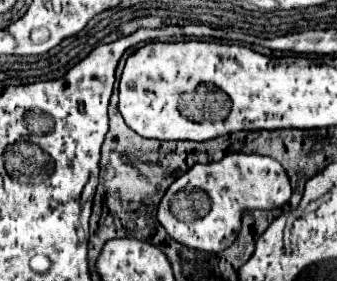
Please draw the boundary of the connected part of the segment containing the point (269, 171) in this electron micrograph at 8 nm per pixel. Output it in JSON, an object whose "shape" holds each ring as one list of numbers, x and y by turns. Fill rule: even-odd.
{"shape":[[232,153,218,163,194,165,176,179,158,207,160,225,182,245,218,253,230,247,240,231,240,213,244,209,272,209,288,203,292,195,284,167,262,155]]}

